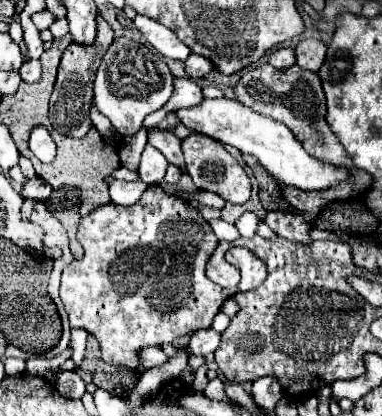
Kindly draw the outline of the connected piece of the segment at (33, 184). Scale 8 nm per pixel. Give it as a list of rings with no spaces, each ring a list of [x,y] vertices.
[[[39,177],[29,179],[23,189],[21,189],[21,197],[31,197],[31,199],[47,199],[51,195],[51,185],[41,181]]]

